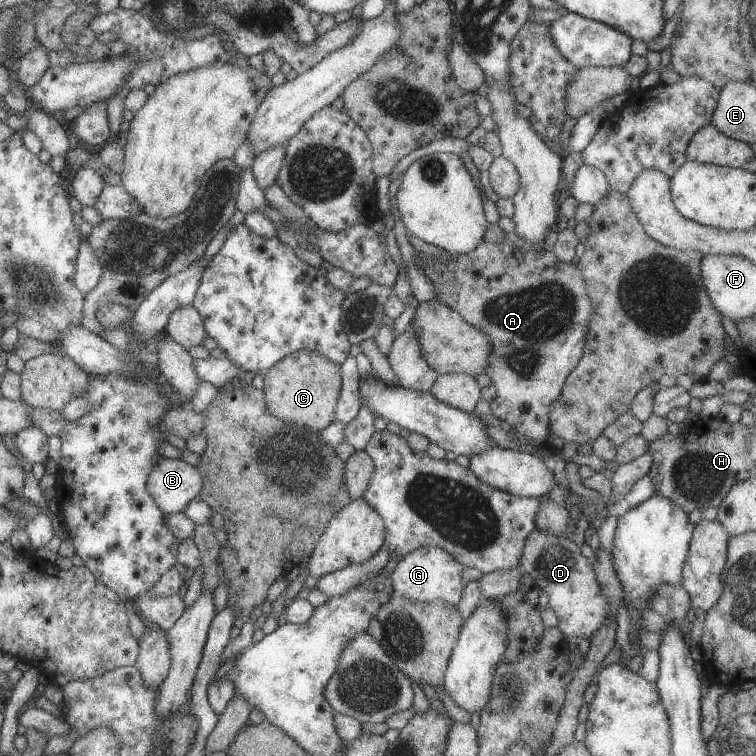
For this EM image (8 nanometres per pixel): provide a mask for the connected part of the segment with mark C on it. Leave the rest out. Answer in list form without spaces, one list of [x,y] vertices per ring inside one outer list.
[[[306,350],[292,352],[273,364],[262,380],[266,409],[280,421],[318,433],[336,420],[336,404],[342,385],[340,365],[326,356]]]

